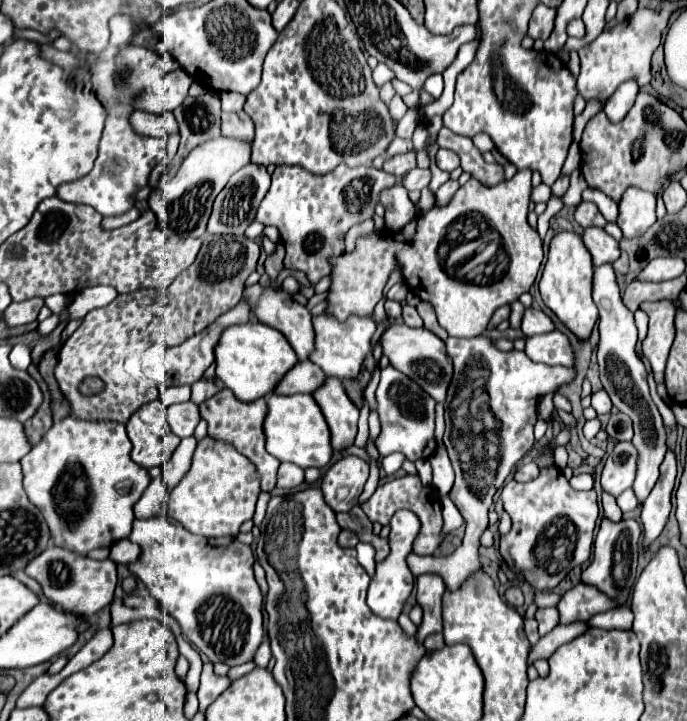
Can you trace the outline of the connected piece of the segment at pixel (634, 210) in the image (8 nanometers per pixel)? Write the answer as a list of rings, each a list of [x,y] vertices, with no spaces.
[[[628,188],[618,206],[618,226],[626,238],[642,236],[656,222],[656,196],[640,188]]]

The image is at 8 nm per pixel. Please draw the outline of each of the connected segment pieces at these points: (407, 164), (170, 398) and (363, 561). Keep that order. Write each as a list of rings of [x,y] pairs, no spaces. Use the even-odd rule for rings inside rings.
[[[406,152],[406,154],[398,154],[390,160],[384,162],[384,170],[394,174],[396,178],[402,178],[408,170],[416,168],[416,152]]]
[[[168,386],[160,392],[160,400],[170,406],[176,402],[188,402],[190,400],[190,386]]]
[[[359,542],[355,547],[357,551],[357,560],[366,570],[368,575],[373,578],[375,572],[375,554],[376,551],[370,543]]]

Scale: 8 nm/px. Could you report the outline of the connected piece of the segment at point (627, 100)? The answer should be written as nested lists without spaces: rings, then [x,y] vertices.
[[[628,80],[628,82],[622,82],[616,92],[606,100],[604,104],[604,112],[608,114],[610,120],[622,120],[624,114],[628,114],[628,110],[632,108],[634,100],[636,100],[636,94],[638,94],[638,84],[636,80]]]

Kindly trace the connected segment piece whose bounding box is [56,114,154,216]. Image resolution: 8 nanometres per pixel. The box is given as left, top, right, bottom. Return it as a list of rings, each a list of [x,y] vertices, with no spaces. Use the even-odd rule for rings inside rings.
[[[124,114],[108,116],[94,168],[80,180],[60,184],[56,196],[64,202],[88,204],[88,206],[96,208],[102,216],[120,216],[120,214],[128,212],[130,208],[134,208],[134,198],[132,196],[148,184],[150,172],[154,168],[150,142],[152,142],[150,138],[138,136],[136,132],[130,130],[128,120],[124,118]],[[142,148],[144,148],[144,160],[142,160]]]

